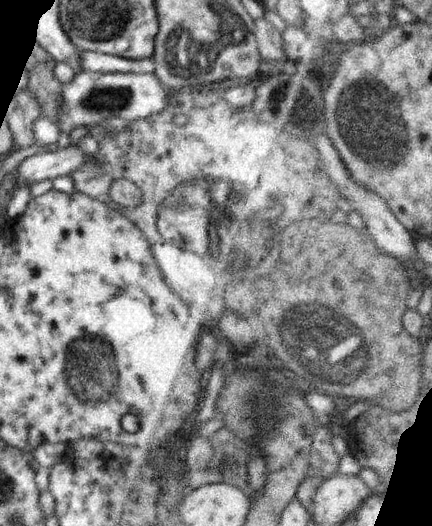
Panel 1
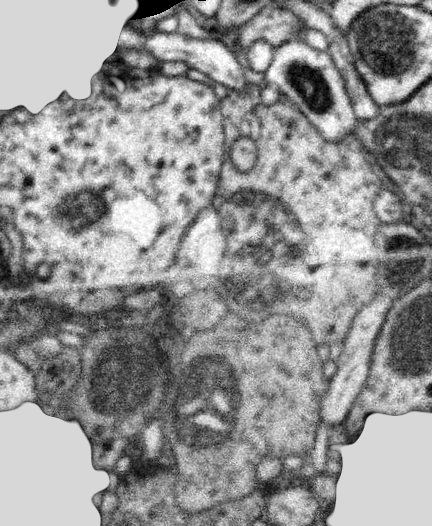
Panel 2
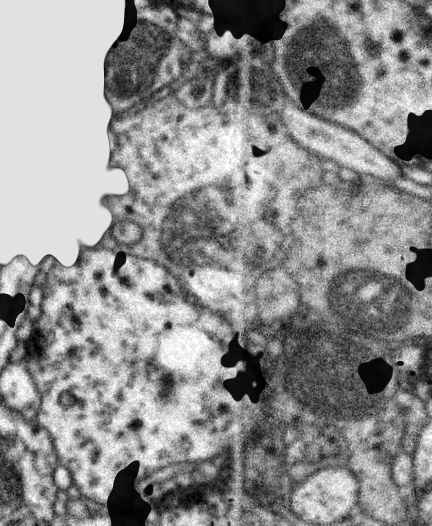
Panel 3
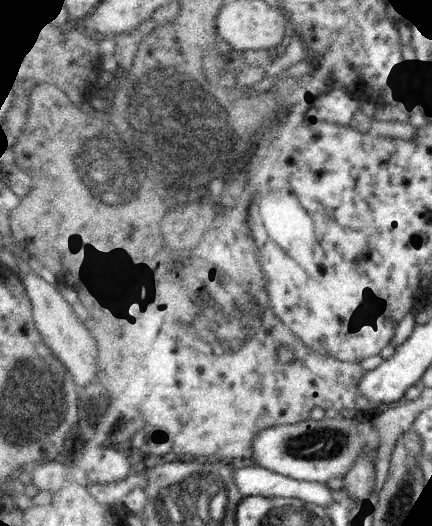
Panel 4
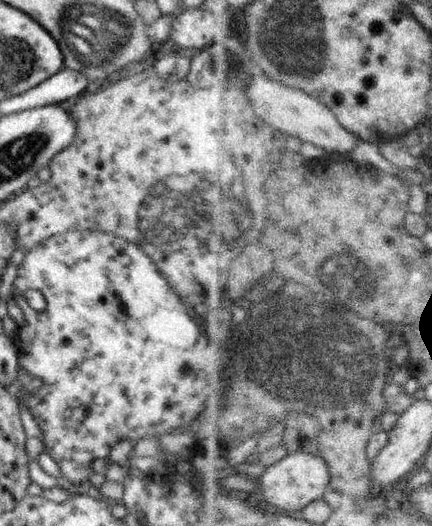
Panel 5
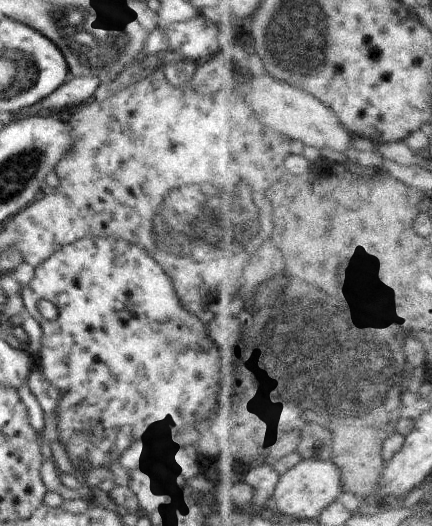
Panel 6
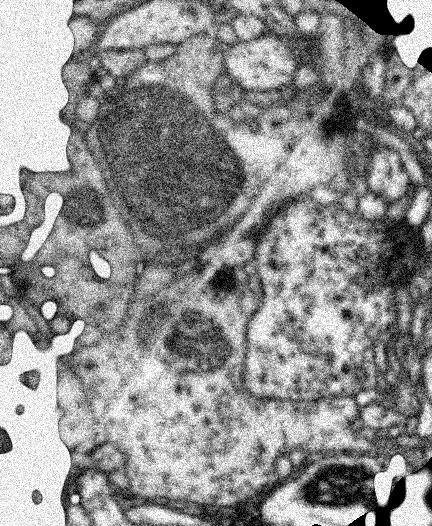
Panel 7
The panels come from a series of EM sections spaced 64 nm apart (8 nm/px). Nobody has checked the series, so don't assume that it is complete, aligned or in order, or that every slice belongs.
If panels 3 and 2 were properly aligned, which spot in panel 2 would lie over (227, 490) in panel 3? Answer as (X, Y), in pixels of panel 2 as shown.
(1, 285)

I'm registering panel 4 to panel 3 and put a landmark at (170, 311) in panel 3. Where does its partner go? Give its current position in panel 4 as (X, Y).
(287, 262)

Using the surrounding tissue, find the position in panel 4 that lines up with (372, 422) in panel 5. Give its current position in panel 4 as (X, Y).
(156, 35)

